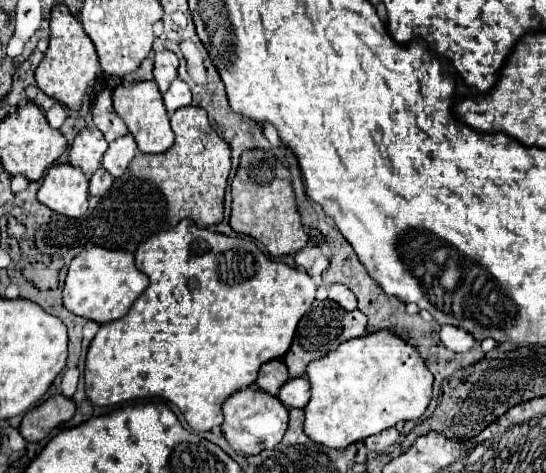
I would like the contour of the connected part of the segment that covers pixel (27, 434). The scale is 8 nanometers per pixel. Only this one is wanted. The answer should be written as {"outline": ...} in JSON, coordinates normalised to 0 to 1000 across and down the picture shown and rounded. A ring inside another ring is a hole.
{"outline":[[[103,833],[51,867],[37,896],[37,918],[48,934],[73,934],[92,918],[95,905],[125,892],[139,871],[139,858],[128,841]]]}

